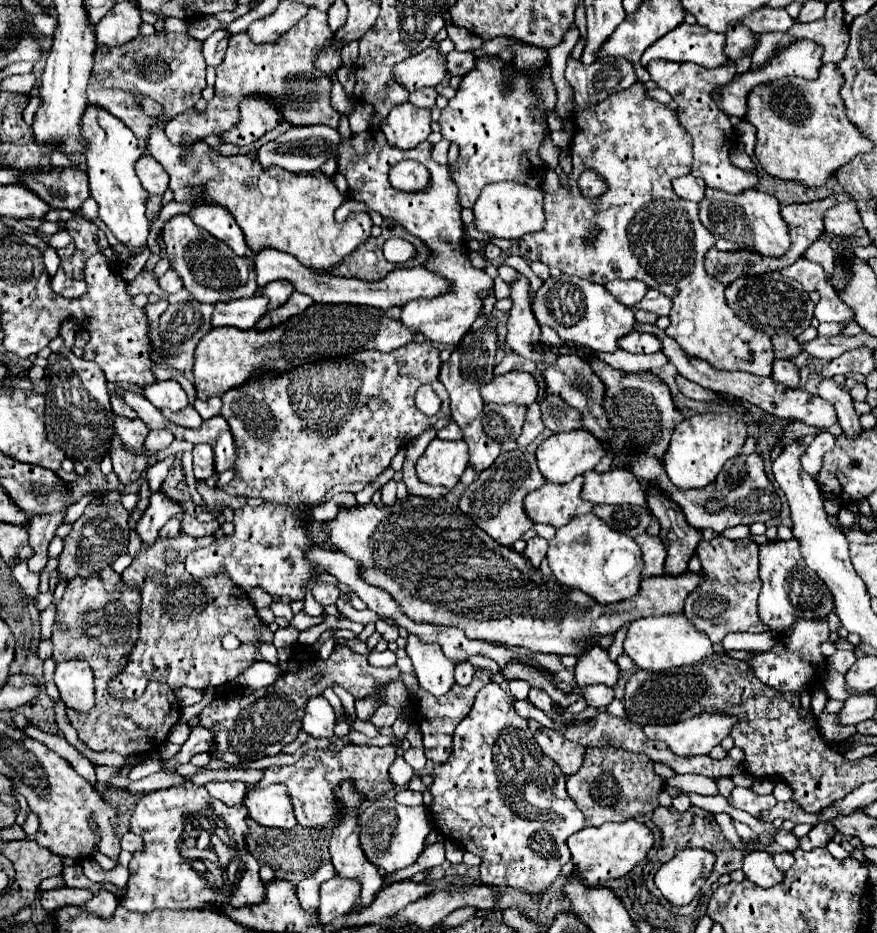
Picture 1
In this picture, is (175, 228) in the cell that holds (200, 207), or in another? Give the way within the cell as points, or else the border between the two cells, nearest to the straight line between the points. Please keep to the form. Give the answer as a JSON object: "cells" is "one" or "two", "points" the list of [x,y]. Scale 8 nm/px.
{"cells":"two","points":[[188,214],[199,228],[206,230],[215,238],[221,240],[221,242],[225,242],[237,256],[249,256]]}

